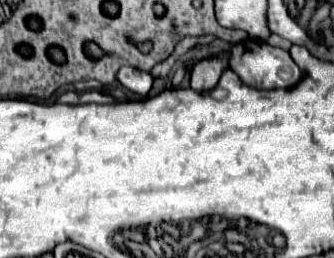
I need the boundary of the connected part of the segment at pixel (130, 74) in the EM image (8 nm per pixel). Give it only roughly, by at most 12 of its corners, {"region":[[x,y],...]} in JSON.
{"region":[[121,67],[117,81],[147,97],[153,77],[135,67]]}

